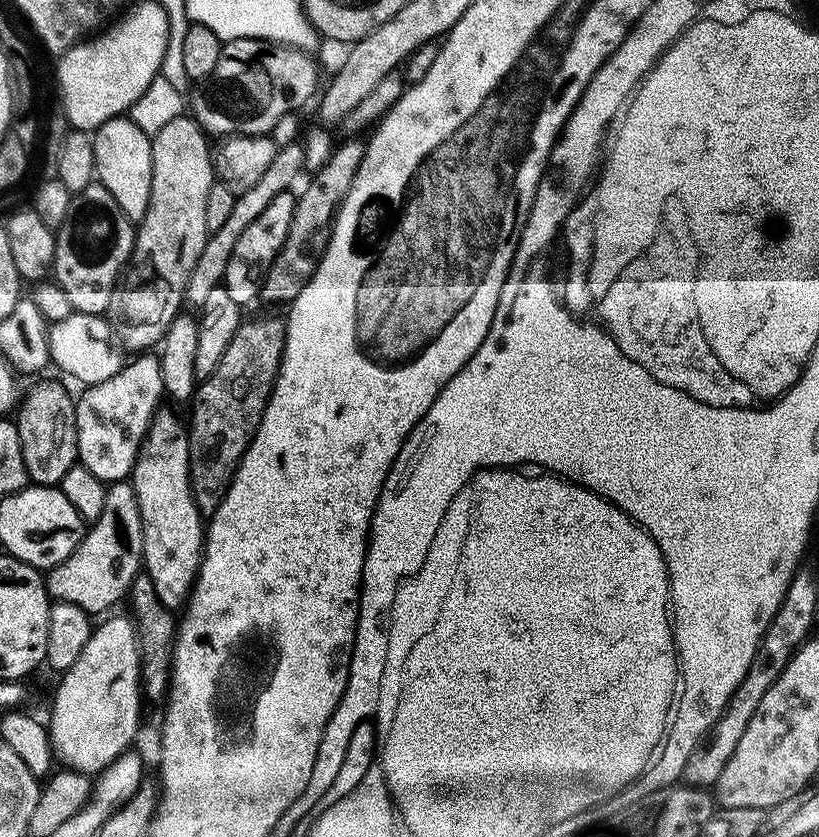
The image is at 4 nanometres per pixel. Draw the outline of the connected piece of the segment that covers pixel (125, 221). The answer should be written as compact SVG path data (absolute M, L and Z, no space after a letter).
M93 182L73 199L68 217L58 229L54 269L54 282L66 292L73 313L96 316L107 313L116 293L116 286L120 283L131 261L132 251L136 248L137 231L137 225L130 218L126 218L126 214L122 214L122 206L114 202L114 194L110 194L104 184Z

